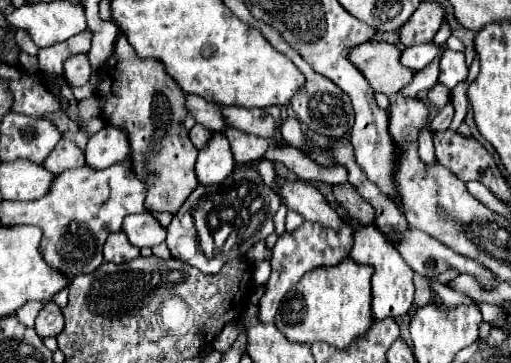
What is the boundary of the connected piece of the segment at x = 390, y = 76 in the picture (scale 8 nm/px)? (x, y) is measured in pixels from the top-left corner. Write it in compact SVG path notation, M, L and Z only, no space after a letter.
M375 38L349 50L349 62L367 78L375 92L389 98L405 88L413 78L413 70L405 68L399 62L399 56L401 52L395 44Z

